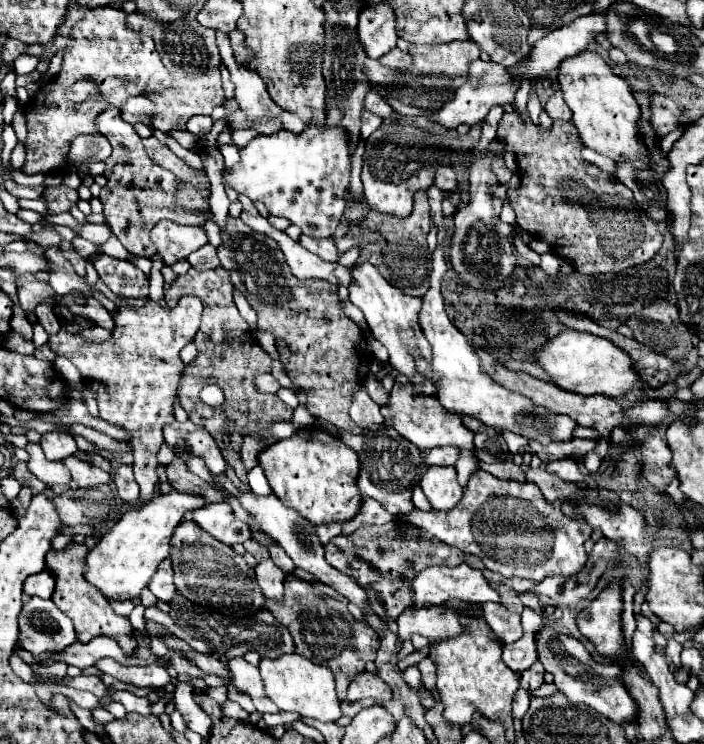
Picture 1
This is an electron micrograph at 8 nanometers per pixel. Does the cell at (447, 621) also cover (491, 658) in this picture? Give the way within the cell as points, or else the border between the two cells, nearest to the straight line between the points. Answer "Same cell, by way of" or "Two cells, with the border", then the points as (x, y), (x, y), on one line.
Two cells, with the border (430, 642), (435, 642), (442, 638), (456, 637), (458, 634), (461, 634), (462, 624), (460, 617)

